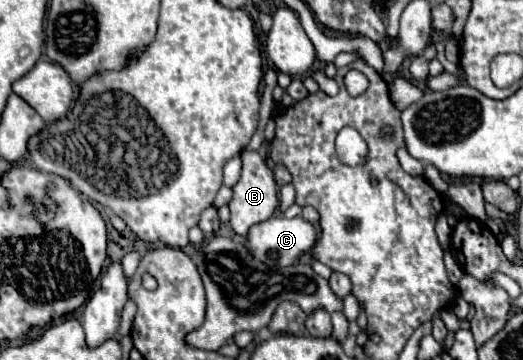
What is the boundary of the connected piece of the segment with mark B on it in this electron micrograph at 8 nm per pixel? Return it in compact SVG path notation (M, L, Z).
M245 150L241 154L241 160L243 160L243 172L239 182L233 186L233 200L229 202L229 208L231 208L231 228L235 230L237 236L247 238L247 232L253 224L265 222L275 214L275 210L279 208L279 198L273 172L267 168L261 154L255 150Z

